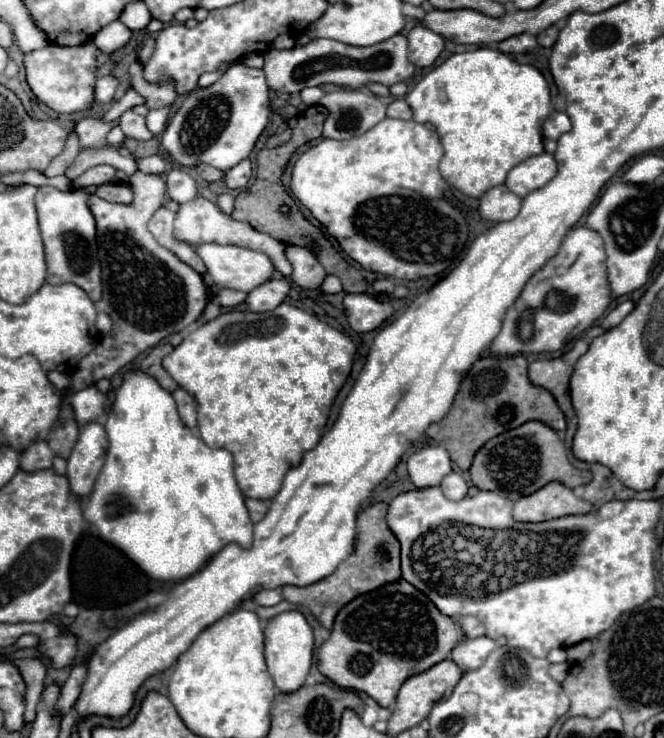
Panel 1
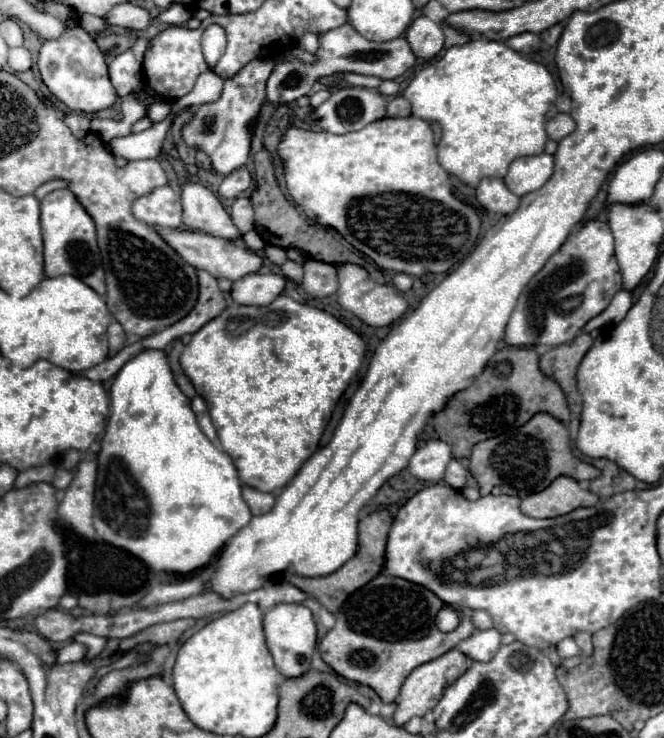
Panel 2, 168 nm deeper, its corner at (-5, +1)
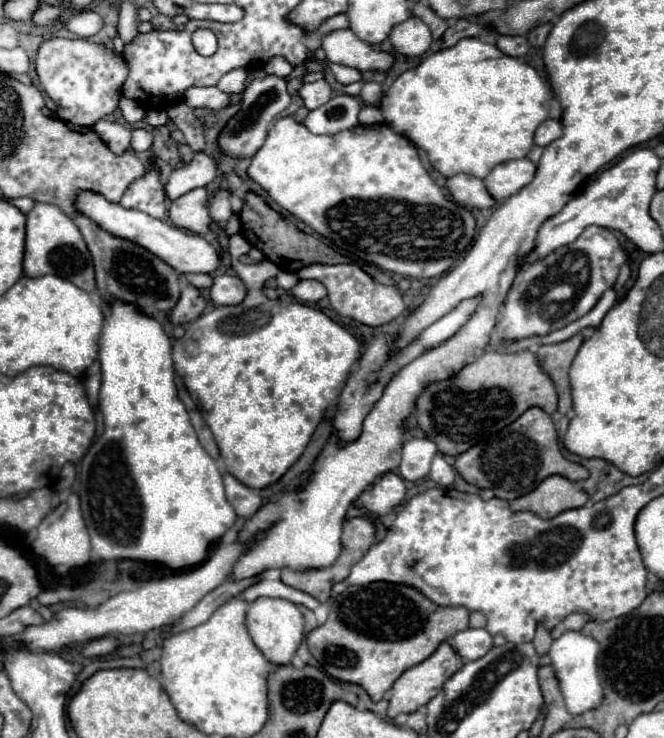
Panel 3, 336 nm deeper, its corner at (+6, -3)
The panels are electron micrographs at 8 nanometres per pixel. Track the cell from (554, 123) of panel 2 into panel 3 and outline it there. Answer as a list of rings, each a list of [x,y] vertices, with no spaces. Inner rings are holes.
[[[544,120],[536,132],[534,132],[534,144],[536,146],[548,146],[562,134],[562,124],[558,120]]]

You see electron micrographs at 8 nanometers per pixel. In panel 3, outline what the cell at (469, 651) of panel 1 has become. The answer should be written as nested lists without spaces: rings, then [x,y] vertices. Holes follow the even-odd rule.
[[[466,628],[460,634],[454,634],[448,642],[464,660],[478,660],[492,648],[492,636],[486,630],[476,628]]]

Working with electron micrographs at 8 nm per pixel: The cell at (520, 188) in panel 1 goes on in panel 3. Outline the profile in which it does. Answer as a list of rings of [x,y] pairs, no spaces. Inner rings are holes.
[[[528,158],[508,160],[502,162],[500,166],[494,166],[494,170],[482,182],[494,200],[504,200],[516,194],[528,182],[532,182],[534,174],[536,174],[536,164],[532,164]]]

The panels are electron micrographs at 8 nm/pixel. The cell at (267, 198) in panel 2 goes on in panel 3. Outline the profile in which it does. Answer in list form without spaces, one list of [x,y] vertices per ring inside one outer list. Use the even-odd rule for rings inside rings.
[[[248,192],[244,196],[244,208],[240,210],[240,222],[242,222],[240,234],[252,246],[260,248],[270,262],[274,262],[276,266],[280,266],[286,272],[298,272],[300,268],[310,266],[310,264],[340,264],[340,262],[344,262],[344,256],[334,252],[332,248],[328,248],[322,238],[300,232],[292,222],[282,218],[260,196],[256,196],[252,192]]]

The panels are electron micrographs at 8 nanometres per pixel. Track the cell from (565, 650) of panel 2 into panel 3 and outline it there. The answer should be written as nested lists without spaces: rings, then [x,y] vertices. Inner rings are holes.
[[[574,630],[564,632],[558,640],[552,642],[548,650],[548,656],[552,660],[560,684],[560,692],[566,702],[566,710],[574,716],[598,708],[604,698],[600,678],[598,678],[598,652],[600,652],[600,644],[592,636],[584,636],[582,632],[574,632]]]

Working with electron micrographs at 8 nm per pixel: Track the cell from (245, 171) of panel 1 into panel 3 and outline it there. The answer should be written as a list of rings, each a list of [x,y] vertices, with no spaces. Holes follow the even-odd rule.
[[[218,190],[212,198],[210,198],[210,218],[220,226],[226,228],[230,216],[234,216],[232,208],[230,208],[230,200],[228,200],[228,190]]]

